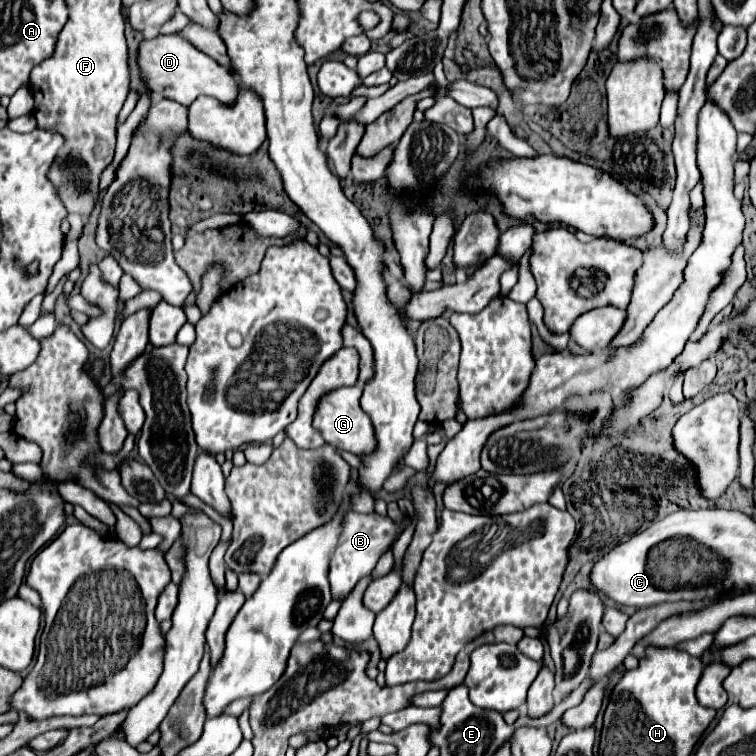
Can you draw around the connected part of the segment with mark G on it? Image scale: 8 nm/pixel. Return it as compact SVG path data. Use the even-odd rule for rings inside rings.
M352 386L352 388L340 388L328 396L324 396L324 400L320 400L318 412L314 416L314 428L320 428L324 440L338 448L338 450L346 450L352 452L356 456L362 454L372 454L376 450L376 436L374 436L374 426L370 422L370 418L362 412L360 408L360 396L362 396L362 388L360 386Z

